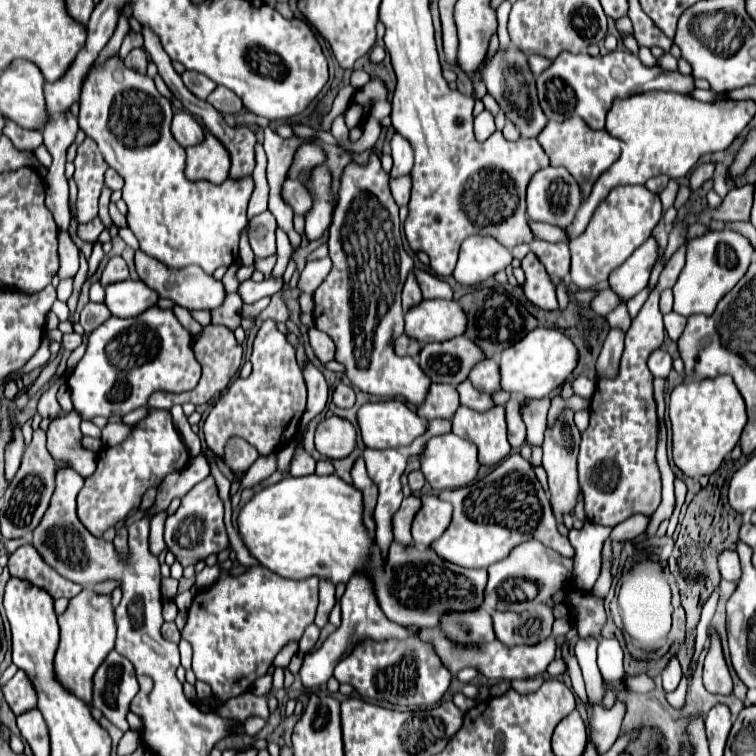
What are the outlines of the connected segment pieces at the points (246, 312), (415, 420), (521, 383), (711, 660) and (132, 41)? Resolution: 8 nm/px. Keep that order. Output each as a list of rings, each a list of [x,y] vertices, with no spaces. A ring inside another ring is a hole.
[[[264,297],[250,306],[243,306],[242,312],[245,317],[254,317],[257,316],[269,305],[271,297]]]
[[[402,401],[364,403],[356,413],[360,437],[370,449],[410,445],[426,431],[426,423]]]
[[[536,327],[528,331],[518,343],[502,351],[500,357],[500,387],[508,393],[522,395],[526,399],[542,399],[556,391],[562,381],[566,381],[578,361],[578,351],[574,343],[556,329]]]
[[[712,635],[712,645],[704,661],[704,685],[708,687],[708,691],[718,693],[718,695],[732,693],[732,677],[730,677],[730,671],[724,661],[722,647],[716,635]]]
[[[130,31],[126,37],[124,37],[124,43],[122,43],[122,47],[120,47],[120,57],[124,59],[132,49],[136,49],[136,47],[142,47],[142,35],[140,33],[136,33],[136,31]]]

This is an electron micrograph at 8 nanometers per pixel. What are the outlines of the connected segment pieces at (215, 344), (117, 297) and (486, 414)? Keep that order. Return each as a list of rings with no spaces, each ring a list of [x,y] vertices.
[[[206,325],[202,327],[200,333],[194,335],[194,355],[196,355],[196,361],[200,363],[202,367],[202,377],[198,381],[198,385],[192,389],[192,391],[186,391],[186,393],[166,393],[166,391],[156,391],[148,405],[150,407],[156,407],[156,409],[170,409],[172,405],[182,405],[186,401],[192,401],[194,405],[202,405],[202,403],[208,403],[214,395],[218,395],[222,389],[226,389],[226,385],[232,381],[232,377],[238,373],[240,369],[240,363],[242,363],[242,345],[236,341],[234,333],[224,327],[224,325]]]
[[[132,279],[110,283],[104,287],[104,291],[104,305],[114,317],[136,317],[140,311],[146,311],[158,301],[156,291],[150,291],[146,283]]]
[[[494,405],[482,413],[470,407],[458,407],[452,419],[452,433],[472,441],[478,447],[478,461],[482,465],[498,465],[512,451],[506,437],[502,405]]]

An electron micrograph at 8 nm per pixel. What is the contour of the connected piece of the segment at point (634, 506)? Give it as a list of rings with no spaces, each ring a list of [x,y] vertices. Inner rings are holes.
[[[700,223],[688,227],[684,245],[670,257],[658,285],[626,331],[618,375],[614,379],[596,379],[596,391],[590,405],[590,427],[582,433],[578,453],[578,483],[586,501],[586,519],[592,523],[614,527],[636,513],[650,517],[660,505],[660,471],[654,457],[658,417],[656,401],[652,397],[654,377],[646,367],[646,355],[650,355],[654,347],[660,347],[664,339],[664,323],[658,309],[660,293],[674,287],[686,261],[686,243],[694,237],[704,235],[706,231],[708,227],[702,227]]]

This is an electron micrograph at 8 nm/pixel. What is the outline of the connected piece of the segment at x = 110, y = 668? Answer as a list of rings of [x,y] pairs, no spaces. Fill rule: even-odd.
[[[110,651],[98,667],[98,671],[94,673],[92,691],[92,707],[100,709],[102,715],[123,732],[128,731],[128,703],[138,693],[134,665],[116,651]]]

